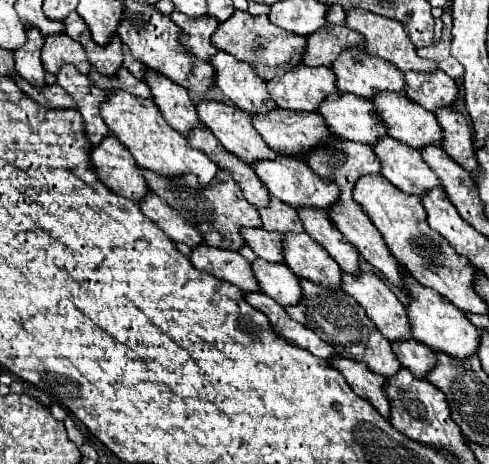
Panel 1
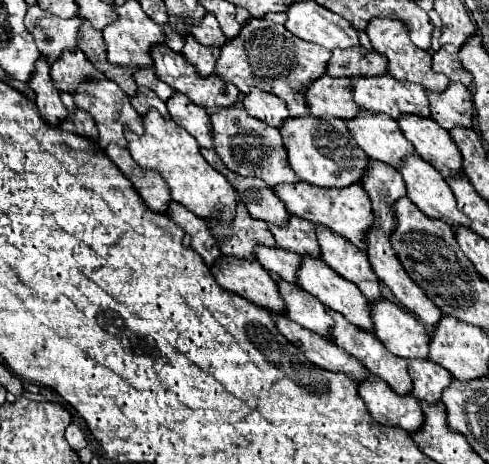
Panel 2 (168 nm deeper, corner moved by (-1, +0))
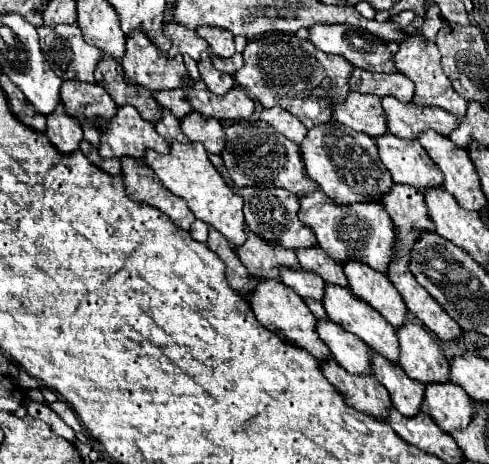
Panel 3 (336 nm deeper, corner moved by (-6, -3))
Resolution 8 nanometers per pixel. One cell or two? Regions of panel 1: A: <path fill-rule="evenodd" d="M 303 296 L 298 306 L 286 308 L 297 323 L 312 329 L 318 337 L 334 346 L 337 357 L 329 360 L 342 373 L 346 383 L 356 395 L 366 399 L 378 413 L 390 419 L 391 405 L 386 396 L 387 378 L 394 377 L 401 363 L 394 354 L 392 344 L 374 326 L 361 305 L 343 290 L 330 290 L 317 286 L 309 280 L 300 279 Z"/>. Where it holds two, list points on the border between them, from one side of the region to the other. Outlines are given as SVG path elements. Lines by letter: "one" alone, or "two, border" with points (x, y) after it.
A: two, border (337, 356), (361, 361), (372, 371), (382, 374), (386, 378)

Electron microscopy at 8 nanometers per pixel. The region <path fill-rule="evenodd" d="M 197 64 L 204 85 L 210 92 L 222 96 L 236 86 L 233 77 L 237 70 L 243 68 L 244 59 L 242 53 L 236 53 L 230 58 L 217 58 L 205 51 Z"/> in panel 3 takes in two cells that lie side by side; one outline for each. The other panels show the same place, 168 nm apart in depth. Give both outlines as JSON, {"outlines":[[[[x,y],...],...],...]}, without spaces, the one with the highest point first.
{"outlines":[[[[205,51],[197,64],[201,81],[204,81],[204,85],[208,87],[210,92],[222,96],[236,86],[232,76],[224,74],[214,68],[209,52]]],[[[209,53],[209,56],[210,59],[212,59],[214,68],[216,68],[216,70],[219,70],[220,72],[228,74],[232,77],[234,77],[234,75],[236,75],[237,70],[243,68],[244,65],[242,53],[236,53],[234,54],[234,56],[230,58],[217,58],[216,56],[213,56],[211,53]]]]}

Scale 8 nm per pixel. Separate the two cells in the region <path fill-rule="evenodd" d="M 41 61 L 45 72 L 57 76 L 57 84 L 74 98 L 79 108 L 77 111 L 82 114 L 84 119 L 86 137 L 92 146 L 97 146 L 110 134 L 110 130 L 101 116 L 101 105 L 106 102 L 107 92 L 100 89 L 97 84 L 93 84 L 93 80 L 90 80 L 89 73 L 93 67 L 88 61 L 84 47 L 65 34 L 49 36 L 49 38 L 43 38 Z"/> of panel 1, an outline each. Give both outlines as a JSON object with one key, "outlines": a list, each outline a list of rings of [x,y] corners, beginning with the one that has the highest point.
{"outlines":[[[[58,34],[43,38],[41,61],[45,72],[58,76],[61,67],[71,64],[83,75],[91,73],[92,64],[89,63],[84,47],[65,34]]],[[[67,64],[61,67],[57,76],[58,85],[74,98],[78,112],[82,114],[86,128],[86,137],[92,146],[97,146],[105,139],[110,130],[101,116],[101,105],[106,102],[107,92],[93,84],[89,74],[83,75],[74,66]]]]}

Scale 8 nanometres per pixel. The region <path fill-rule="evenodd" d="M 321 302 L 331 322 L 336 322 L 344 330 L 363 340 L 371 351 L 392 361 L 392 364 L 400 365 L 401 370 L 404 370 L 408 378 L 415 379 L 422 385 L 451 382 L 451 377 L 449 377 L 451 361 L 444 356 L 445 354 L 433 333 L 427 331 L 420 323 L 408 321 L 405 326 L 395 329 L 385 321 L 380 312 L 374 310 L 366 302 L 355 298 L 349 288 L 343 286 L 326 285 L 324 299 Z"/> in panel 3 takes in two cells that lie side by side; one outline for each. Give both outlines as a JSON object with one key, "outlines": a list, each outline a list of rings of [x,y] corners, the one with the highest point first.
{"outlines":[[[[328,284],[325,287],[324,299],[321,300],[323,307],[326,309],[327,316],[331,322],[336,322],[342,326],[344,330],[354,334],[360,340],[370,347],[371,351],[380,354],[383,358],[392,361],[392,364],[399,365],[399,340],[397,337],[397,329],[385,321],[384,316],[374,310],[372,306],[355,298],[349,288]]],[[[418,322],[397,328],[399,365],[410,379],[422,385],[451,382],[451,361],[444,356],[433,333]]]]}

